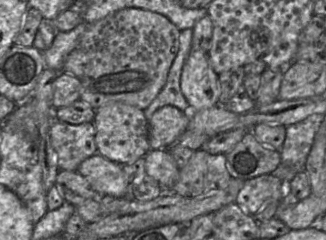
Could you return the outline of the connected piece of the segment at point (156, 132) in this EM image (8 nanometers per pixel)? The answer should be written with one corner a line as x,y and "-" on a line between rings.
172,105
159,108
149,121
151,149
169,149
189,127
190,112

